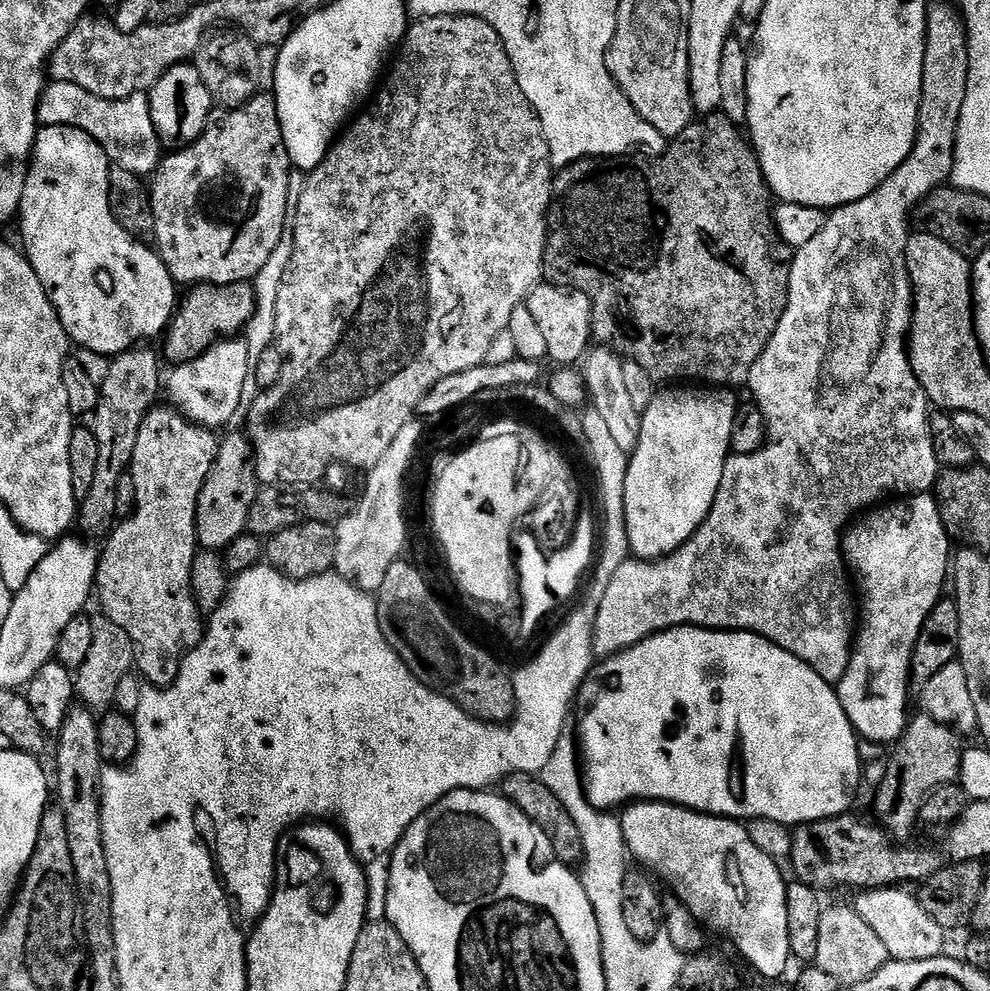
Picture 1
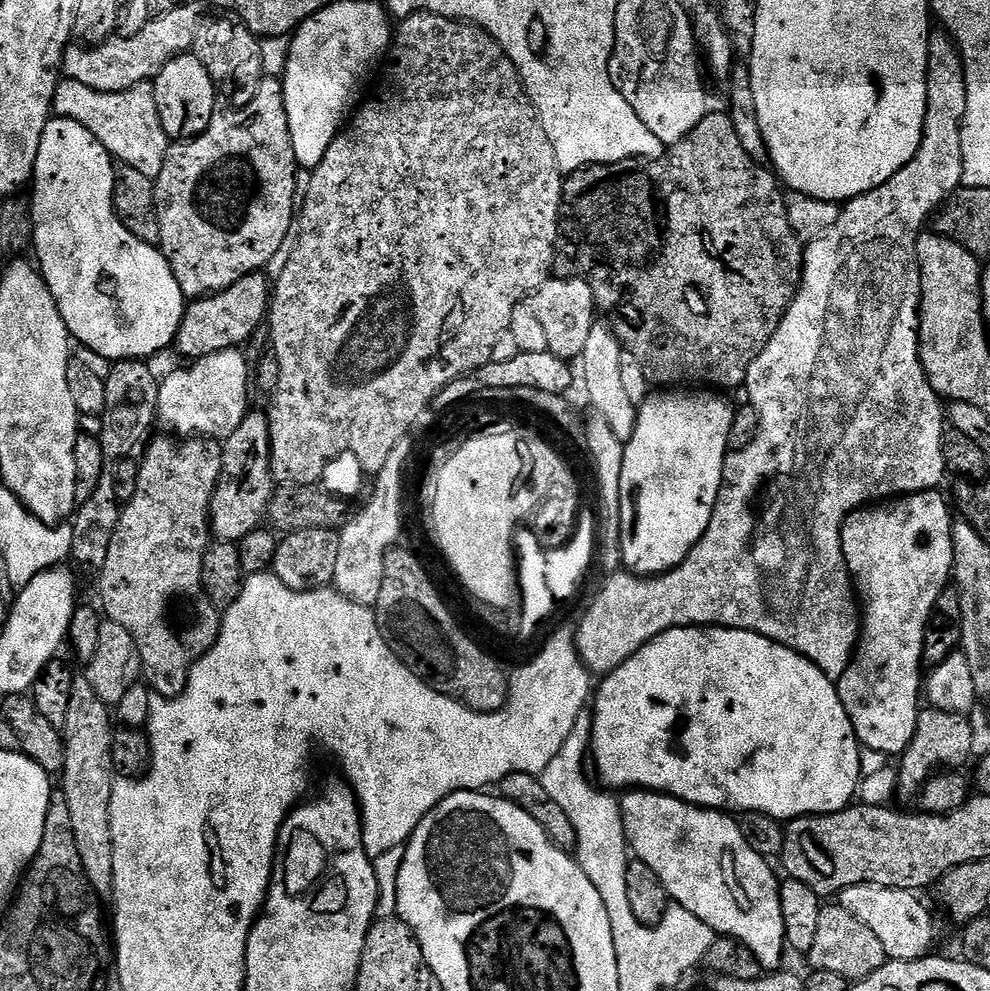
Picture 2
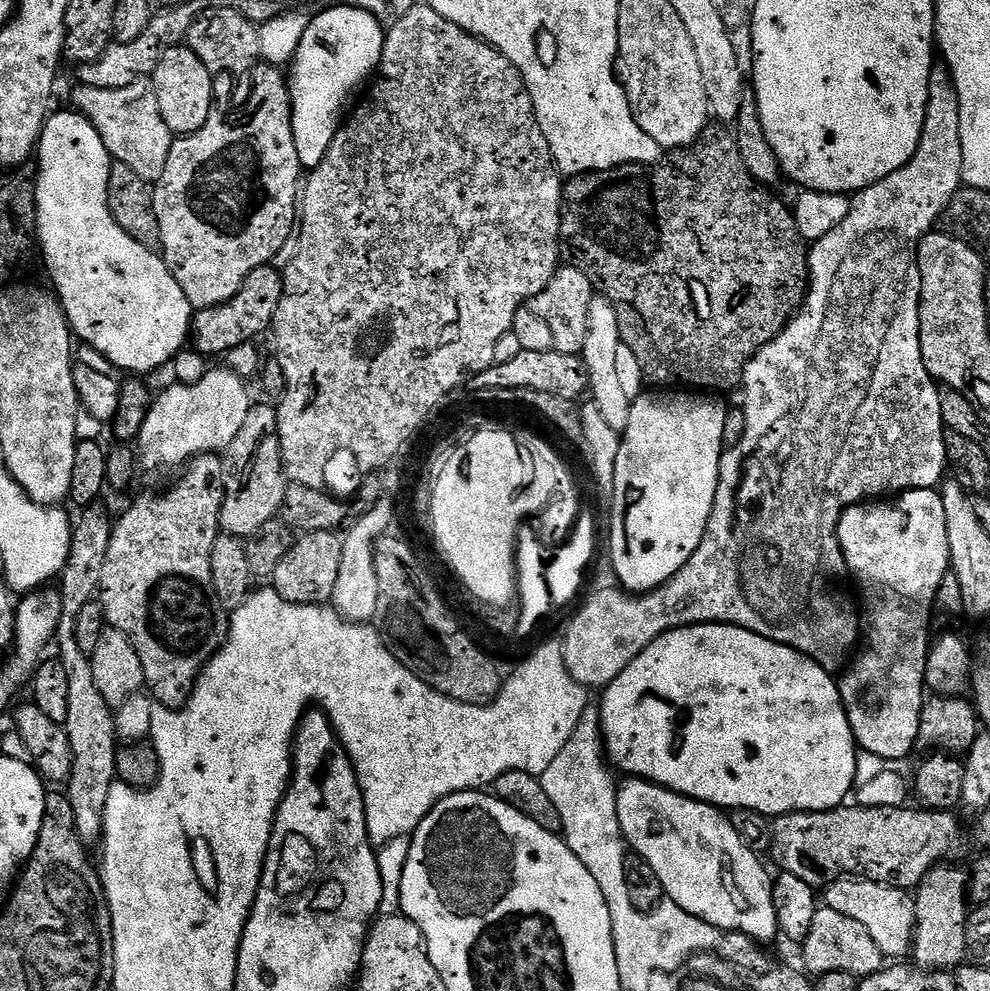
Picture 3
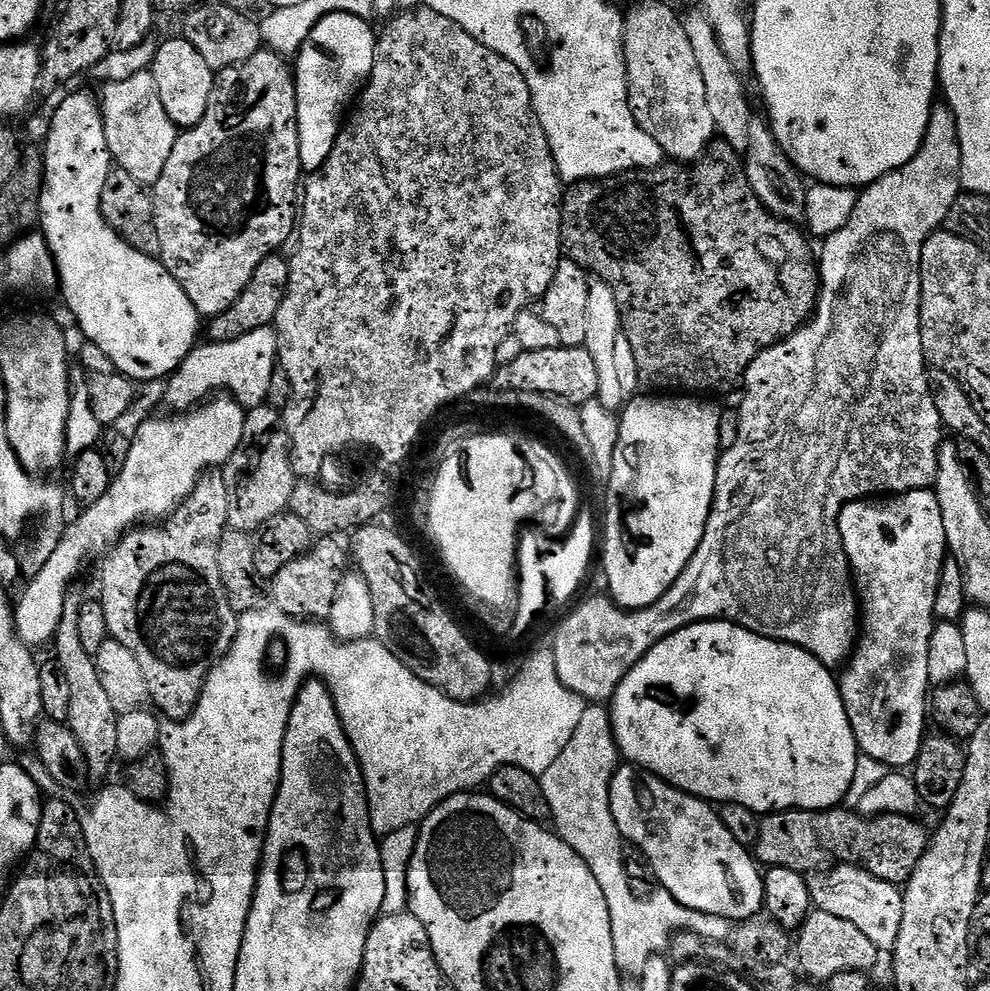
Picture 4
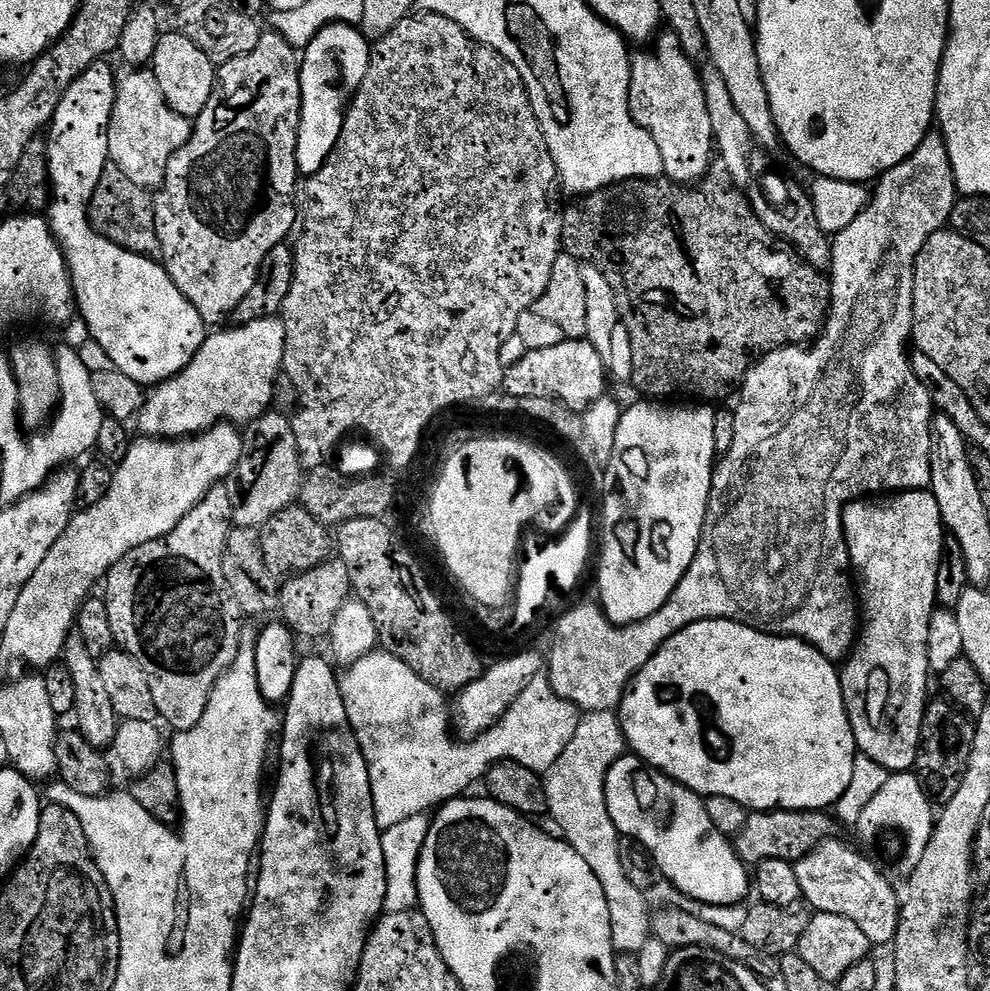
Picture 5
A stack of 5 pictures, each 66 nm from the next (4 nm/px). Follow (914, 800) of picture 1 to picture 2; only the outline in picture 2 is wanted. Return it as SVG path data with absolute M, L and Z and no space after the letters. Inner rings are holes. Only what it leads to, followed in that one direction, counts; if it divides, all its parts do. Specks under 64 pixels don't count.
M928 706L916 719L916 733L898 760L898 792L915 797L922 785L941 770L960 770L972 756L972 724L967 715Z

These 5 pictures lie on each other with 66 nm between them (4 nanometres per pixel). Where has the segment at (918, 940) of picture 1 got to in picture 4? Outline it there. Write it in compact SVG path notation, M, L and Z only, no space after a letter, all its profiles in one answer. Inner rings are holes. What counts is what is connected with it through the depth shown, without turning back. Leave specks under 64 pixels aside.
M837 864L831 870L821 870L809 879L812 903L819 911L835 914L837 918L858 926L870 942L881 950L895 949L898 930L902 930L904 893L897 885L886 882L855 864Z

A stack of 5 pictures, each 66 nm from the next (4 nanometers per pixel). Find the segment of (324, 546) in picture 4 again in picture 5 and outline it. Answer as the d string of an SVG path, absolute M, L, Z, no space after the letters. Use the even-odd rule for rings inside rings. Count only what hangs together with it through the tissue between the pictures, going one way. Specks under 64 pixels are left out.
M329 558L314 570L300 572L297 576L289 576L280 584L279 615L283 623L289 626L297 637L305 636L308 640L316 640L319 636L327 637L334 626L334 618L338 618L338 610L353 595L350 582L350 570L346 570L346 562L338 558Z

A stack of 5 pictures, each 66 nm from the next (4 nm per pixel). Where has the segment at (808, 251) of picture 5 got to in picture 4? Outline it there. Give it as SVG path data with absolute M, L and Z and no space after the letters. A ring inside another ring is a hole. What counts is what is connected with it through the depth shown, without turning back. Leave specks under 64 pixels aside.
M754 116L749 127L749 141L742 154L742 163L751 189L768 212L780 220L798 222L805 214L807 185L801 173L788 160L773 134L771 125L760 116Z

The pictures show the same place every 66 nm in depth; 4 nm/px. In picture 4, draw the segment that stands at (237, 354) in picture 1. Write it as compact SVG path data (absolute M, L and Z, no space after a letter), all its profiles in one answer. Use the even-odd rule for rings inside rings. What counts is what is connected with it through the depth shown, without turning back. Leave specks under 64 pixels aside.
M227 394L217 395L207 402L183 413L169 415L169 420L144 420L131 433L132 445L127 455L126 466L114 476L110 490L100 501L87 505L84 512L61 535L55 548L51 549L48 561L37 572L36 577L28 584L28 589L20 596L20 604L15 605L16 632L23 644L51 645L56 639L58 622L62 622L64 600L68 596L72 584L80 576L80 571L87 566L88 560L95 556L103 557L115 544L133 528L145 522L160 522L172 515L181 502L194 490L194 486L205 472L223 469L228 459L238 450L238 442L242 442L246 409L243 404Z

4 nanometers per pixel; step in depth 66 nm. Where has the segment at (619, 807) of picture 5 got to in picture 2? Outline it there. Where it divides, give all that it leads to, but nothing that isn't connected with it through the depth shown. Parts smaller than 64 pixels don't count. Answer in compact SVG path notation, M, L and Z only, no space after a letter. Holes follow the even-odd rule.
M632 790L625 796L628 797L620 800L620 813L624 819L624 837L635 859L646 862L646 866L658 874L669 897L679 907L690 910L694 918L702 918L702 922L706 922L706 926L713 928L721 937L745 944L761 969L779 969L786 953L780 880L772 873L768 865L771 863L766 857L758 854L758 850L753 850L750 842L742 838L739 823L727 811L699 808L676 796L665 796L663 792Z

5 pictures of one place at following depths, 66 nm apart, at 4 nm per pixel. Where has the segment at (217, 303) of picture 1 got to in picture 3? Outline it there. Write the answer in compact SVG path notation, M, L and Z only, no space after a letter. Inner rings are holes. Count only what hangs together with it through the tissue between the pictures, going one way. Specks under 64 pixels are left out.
M263 264L258 270L254 270L247 278L244 284L238 290L238 294L234 298L230 298L226 302L222 302L213 308L199 309L192 318L192 331L190 333L190 344L195 351L199 352L205 358L211 356L227 357L238 346L253 343L263 332L267 333L274 322L274 314L278 314L278 302L282 302L282 294L284 293L284 273L281 269L272 264Z

